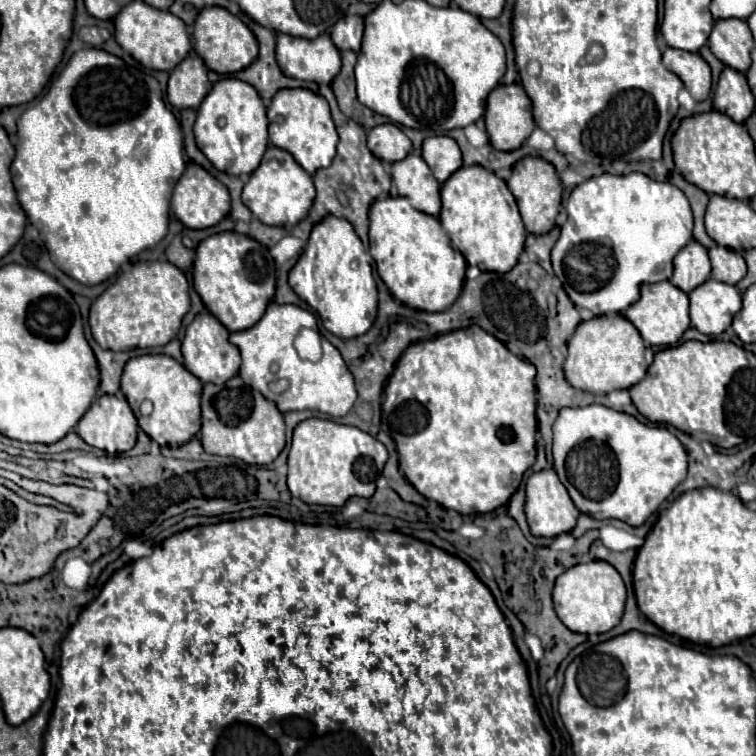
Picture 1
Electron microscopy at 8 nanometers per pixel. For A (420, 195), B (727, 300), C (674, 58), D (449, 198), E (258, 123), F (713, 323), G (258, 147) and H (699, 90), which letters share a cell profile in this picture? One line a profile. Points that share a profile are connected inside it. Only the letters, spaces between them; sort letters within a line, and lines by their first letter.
A
B F
C H
D
E G

